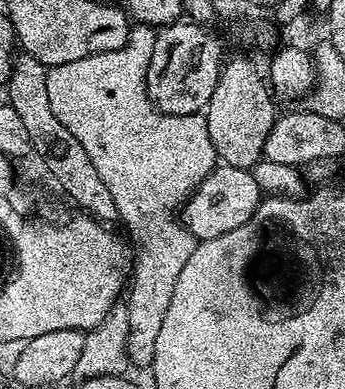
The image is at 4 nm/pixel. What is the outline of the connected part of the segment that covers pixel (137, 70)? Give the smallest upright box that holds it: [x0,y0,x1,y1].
[47,24,217,367]

